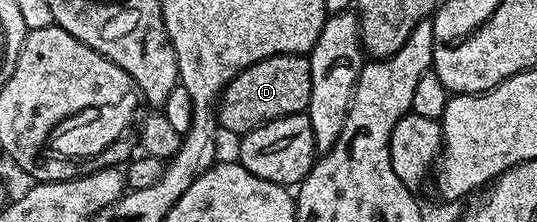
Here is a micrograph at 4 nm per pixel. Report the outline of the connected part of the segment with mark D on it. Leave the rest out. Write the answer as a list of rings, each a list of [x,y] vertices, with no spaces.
[[[283,54],[263,58],[239,73],[224,92],[217,105],[217,123],[236,134],[255,130],[275,118],[304,113],[311,102],[311,66],[308,55]]]

